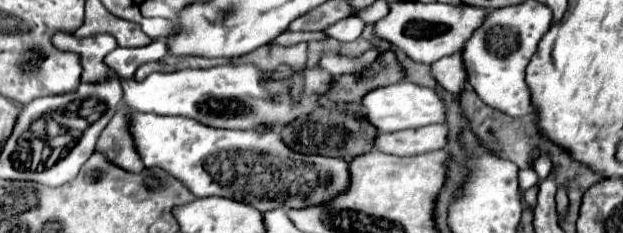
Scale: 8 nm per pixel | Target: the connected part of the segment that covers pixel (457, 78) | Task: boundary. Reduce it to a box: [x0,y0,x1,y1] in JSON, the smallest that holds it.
[432,52,466,94]

